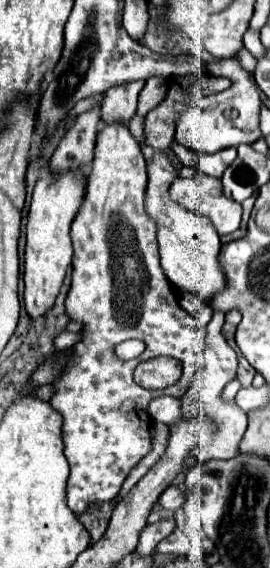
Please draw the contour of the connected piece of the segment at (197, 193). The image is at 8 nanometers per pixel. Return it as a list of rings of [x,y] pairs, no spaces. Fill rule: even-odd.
[[[194,175],[190,179],[178,177],[170,185],[170,197],[184,209],[212,221],[220,235],[228,235],[240,227],[240,203],[226,199],[222,183],[216,177]]]

